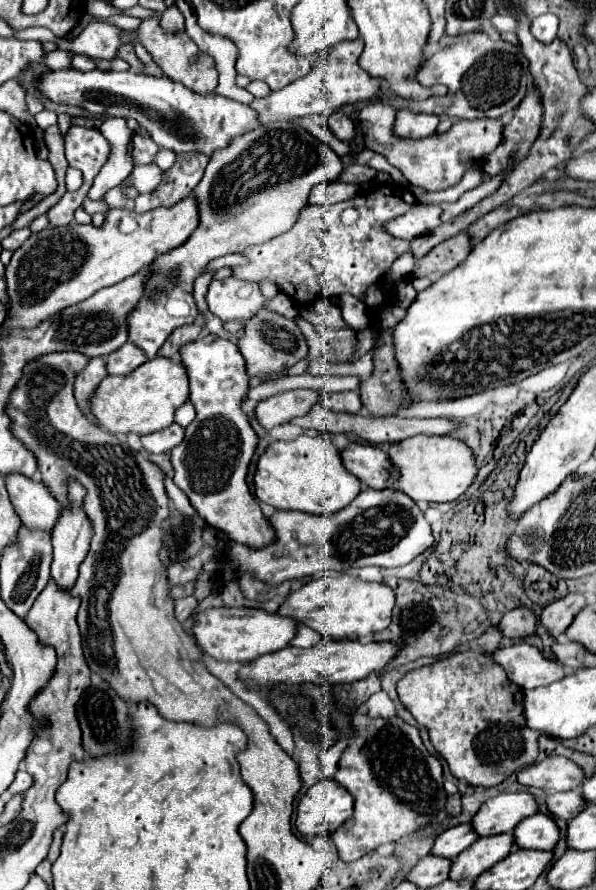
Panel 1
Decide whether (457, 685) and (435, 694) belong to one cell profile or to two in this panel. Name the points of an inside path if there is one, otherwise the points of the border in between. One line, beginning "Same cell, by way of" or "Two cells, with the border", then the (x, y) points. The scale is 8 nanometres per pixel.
Same cell, by way of (444, 691)

